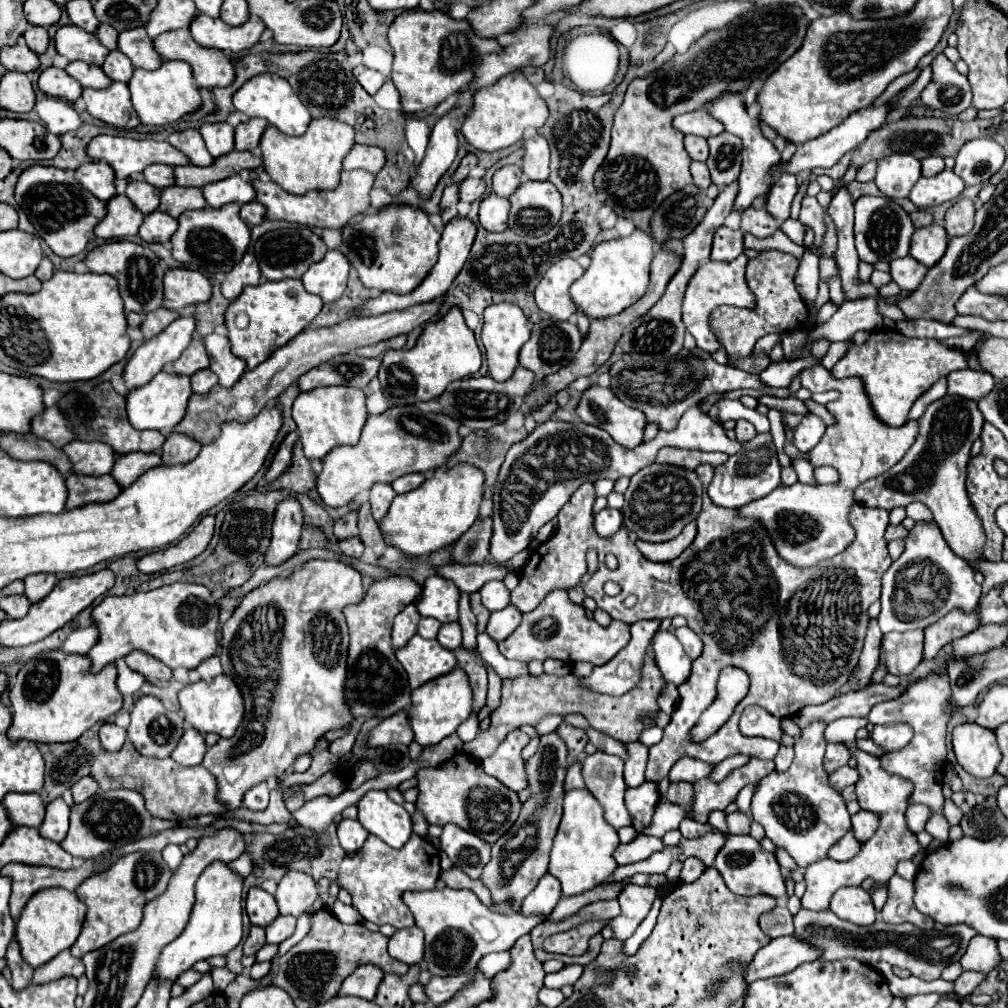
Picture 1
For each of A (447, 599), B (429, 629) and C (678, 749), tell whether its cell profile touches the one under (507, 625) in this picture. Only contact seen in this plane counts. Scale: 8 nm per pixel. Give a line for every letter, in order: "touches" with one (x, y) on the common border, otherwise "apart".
A: apart
B: apart
C: touches (516, 607)

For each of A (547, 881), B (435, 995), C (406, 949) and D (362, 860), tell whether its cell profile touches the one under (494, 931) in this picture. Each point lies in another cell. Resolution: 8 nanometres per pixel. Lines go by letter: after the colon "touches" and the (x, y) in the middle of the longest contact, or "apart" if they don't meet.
A: touches (532, 915)
B: touches (452, 975)
C: touches (424, 940)
D: touches (406, 905)

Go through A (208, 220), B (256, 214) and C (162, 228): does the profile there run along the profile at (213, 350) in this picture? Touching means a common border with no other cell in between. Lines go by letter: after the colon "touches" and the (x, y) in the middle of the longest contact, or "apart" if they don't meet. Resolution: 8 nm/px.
A: apart
B: apart
C: apart

